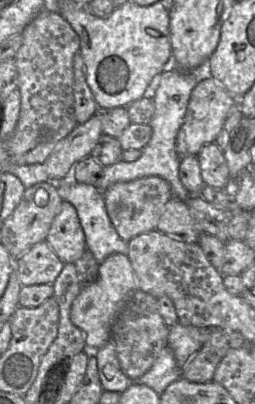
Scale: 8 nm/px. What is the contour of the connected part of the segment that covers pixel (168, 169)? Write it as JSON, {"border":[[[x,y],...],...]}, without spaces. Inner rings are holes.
{"border":[[[175,62],[167,63],[160,74],[158,88],[152,98],[155,112],[149,125],[152,128],[152,136],[147,145],[142,149],[139,159],[134,162],[118,161],[115,164],[103,168],[103,174],[97,181],[96,186],[101,191],[118,182],[129,182],[143,177],[158,176],[166,180],[172,190],[173,198],[187,202],[187,200],[198,194],[191,194],[183,185],[179,176],[181,158],[176,152],[176,138],[181,128],[187,111],[191,92],[203,75],[200,72],[189,72],[179,69]]]}

